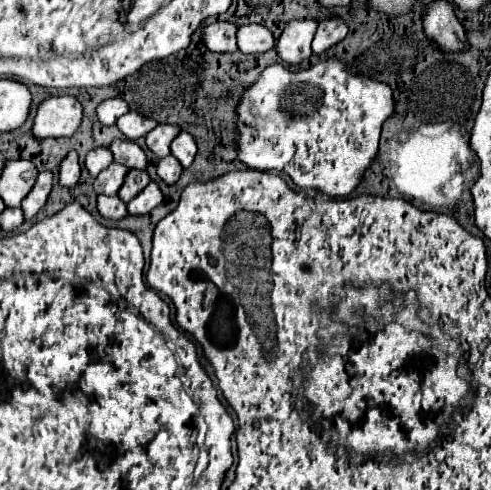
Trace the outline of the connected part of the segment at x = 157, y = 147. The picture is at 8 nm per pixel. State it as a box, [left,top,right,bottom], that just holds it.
[146,125,180,157]

